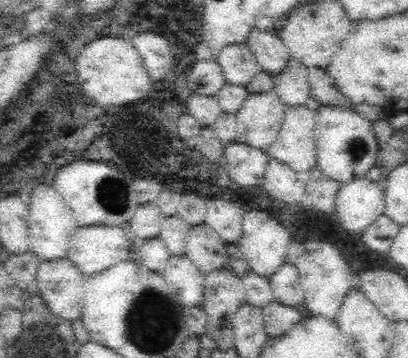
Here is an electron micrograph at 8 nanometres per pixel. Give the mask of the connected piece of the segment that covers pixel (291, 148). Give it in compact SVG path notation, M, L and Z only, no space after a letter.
M285 106L285 117L276 138L264 151L270 159L306 176L317 165L314 123L315 111L306 106Z

